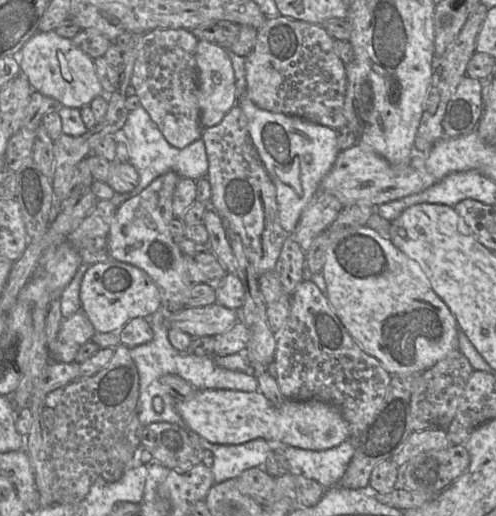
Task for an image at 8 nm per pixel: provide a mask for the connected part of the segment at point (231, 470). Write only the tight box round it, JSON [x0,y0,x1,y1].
[189,430,273,484]

